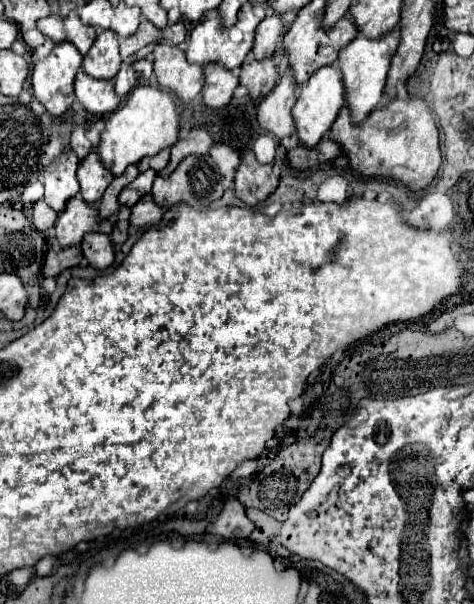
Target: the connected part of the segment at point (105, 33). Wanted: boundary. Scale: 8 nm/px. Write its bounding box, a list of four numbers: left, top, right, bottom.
[82,30,120,80]

